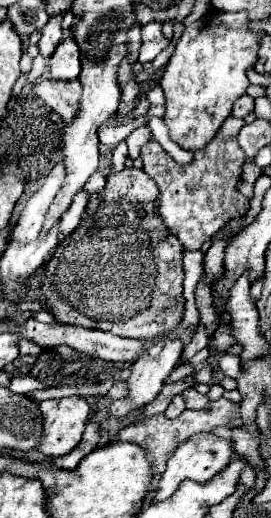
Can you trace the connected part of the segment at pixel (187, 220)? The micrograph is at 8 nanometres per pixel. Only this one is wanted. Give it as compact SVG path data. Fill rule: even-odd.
M228 117L216 137L204 149L196 151L194 161L186 167L176 163L156 141L148 141L140 151L144 171L158 183L160 189L158 211L166 219L170 233L180 239L186 251L200 251L202 243L212 239L218 229L248 211L248 199L236 189L242 175L242 165L246 161L236 139L244 125L246 123L242 119Z

